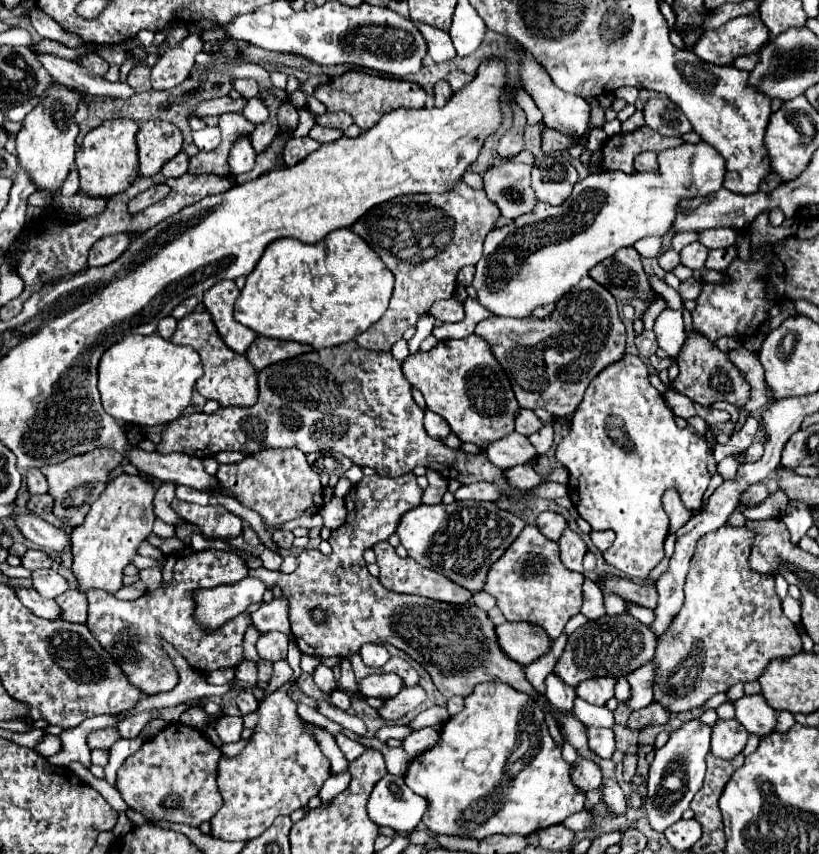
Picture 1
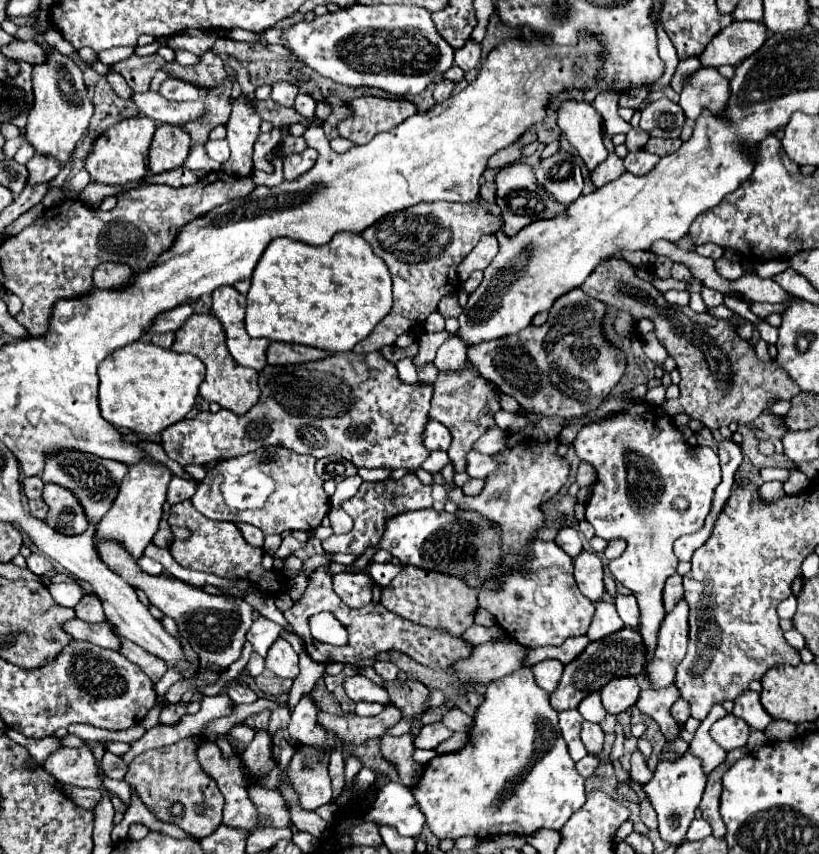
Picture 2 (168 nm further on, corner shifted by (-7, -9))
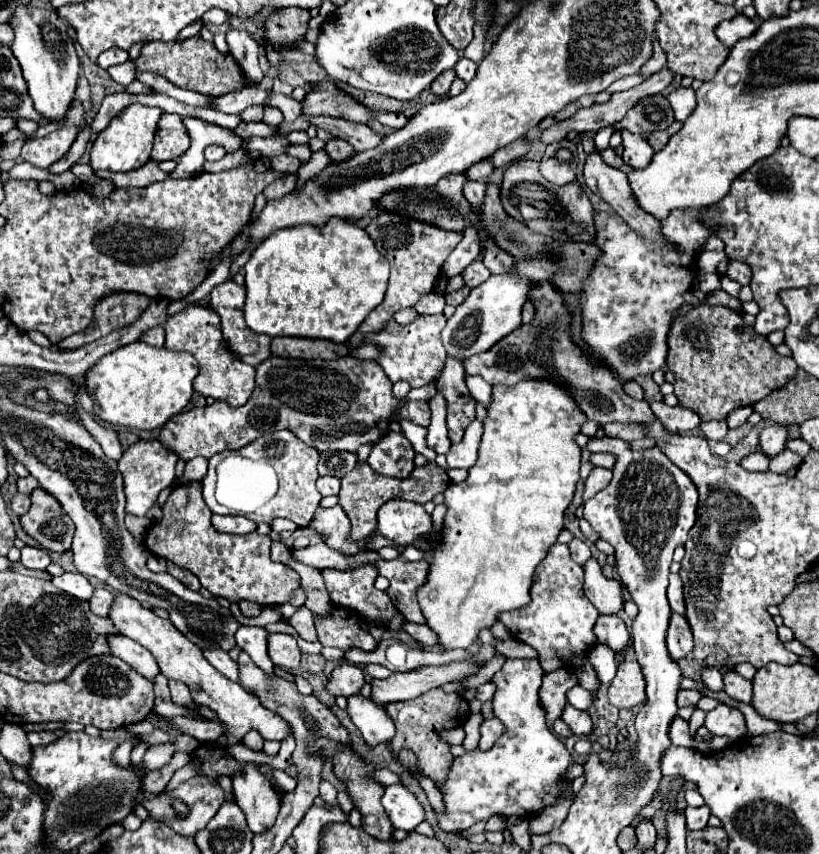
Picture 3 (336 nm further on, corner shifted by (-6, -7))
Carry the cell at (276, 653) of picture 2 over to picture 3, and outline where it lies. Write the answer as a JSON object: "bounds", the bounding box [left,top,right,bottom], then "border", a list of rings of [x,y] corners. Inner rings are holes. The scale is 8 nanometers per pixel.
{"bounds":[269,633,301,671],"border":[[[273,633],[269,637],[269,657],[277,667],[281,667],[285,671],[295,671],[299,667],[299,659],[301,659],[297,639],[293,635]]]}

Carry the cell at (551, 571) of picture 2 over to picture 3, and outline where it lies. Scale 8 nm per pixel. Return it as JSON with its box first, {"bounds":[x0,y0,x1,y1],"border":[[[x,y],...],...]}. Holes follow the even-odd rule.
{"bounds":[499,543,599,673],"border":[[[555,543],[549,547],[549,553],[541,565],[531,585],[531,603],[525,609],[505,611],[499,621],[511,631],[517,641],[531,645],[539,653],[539,663],[545,673],[559,667],[569,667],[573,653],[587,653],[595,645],[593,625],[599,617],[599,611],[589,603],[583,593],[583,569],[577,565],[567,545]]]}

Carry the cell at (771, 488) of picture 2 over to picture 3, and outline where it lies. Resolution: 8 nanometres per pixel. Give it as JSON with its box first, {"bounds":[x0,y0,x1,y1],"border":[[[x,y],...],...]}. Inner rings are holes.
{"bounds":[769,449,801,475],"border":[[[785,449],[783,453],[779,453],[777,457],[771,459],[771,465],[769,465],[769,471],[771,473],[777,473],[777,475],[785,475],[789,469],[793,467],[799,467],[801,465],[801,457],[789,449]]]}

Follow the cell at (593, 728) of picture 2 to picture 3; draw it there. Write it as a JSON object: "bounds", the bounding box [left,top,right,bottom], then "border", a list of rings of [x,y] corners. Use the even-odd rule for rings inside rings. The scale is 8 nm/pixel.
{"bounds":[561,705,593,737],"border":[[[567,705],[561,719],[571,727],[571,731],[579,737],[587,737],[593,733],[593,721],[589,717],[589,713],[585,711],[577,711],[573,705]]]}

